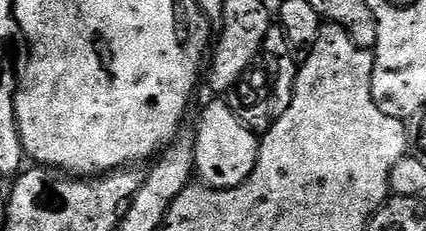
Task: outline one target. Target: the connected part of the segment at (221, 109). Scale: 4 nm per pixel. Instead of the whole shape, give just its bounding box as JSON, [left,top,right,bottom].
[194,101,259,187]

